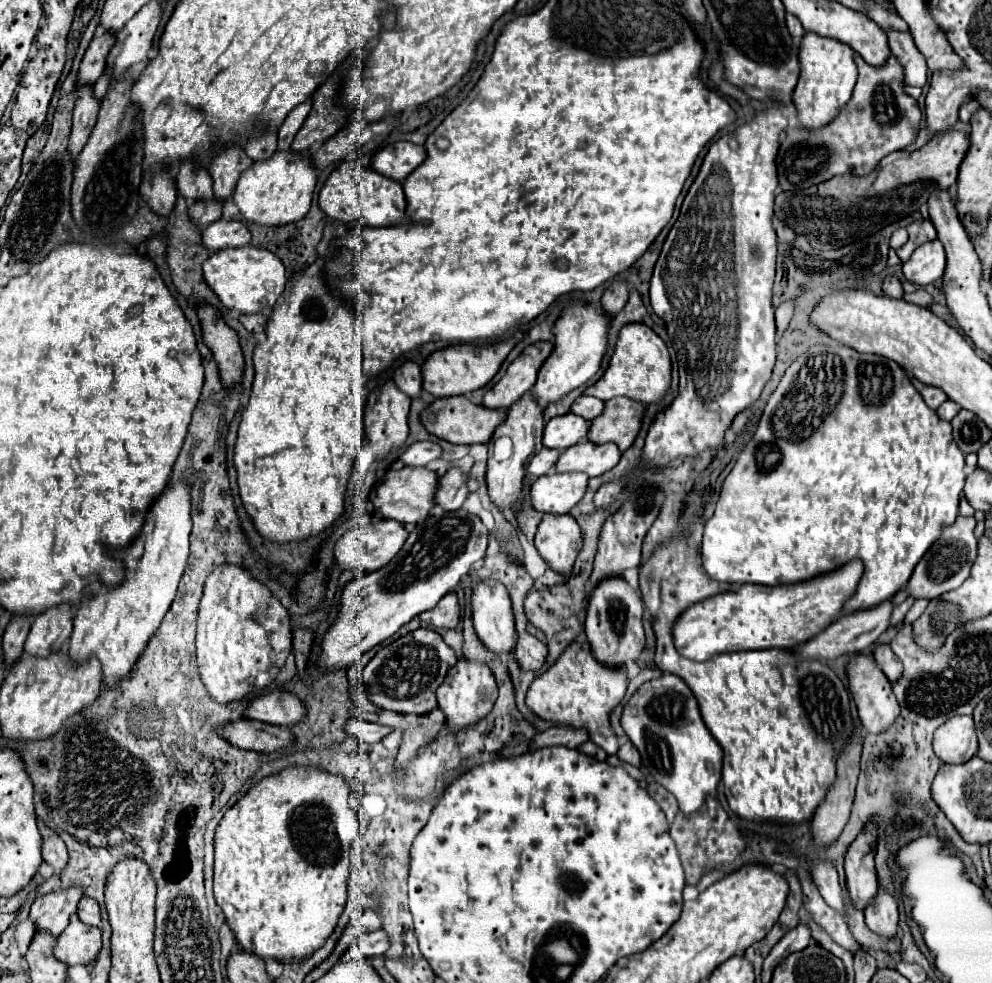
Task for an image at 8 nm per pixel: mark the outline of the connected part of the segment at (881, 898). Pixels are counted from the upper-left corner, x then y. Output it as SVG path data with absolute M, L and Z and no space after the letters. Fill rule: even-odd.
M878 889L876 901L866 907L866 925L870 931L886 939L898 937L898 905L884 889Z

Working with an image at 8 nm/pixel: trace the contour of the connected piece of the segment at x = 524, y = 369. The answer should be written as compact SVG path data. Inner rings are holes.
M538 341L534 345L528 345L508 365L506 375L484 393L482 405L490 409L508 409L512 403L516 403L536 383L538 369L542 367L550 353L552 353L550 341Z

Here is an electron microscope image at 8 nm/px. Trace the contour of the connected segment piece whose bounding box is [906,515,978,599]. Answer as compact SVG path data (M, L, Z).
M958 515L956 521L952 525L944 525L938 541L934 541L934 545L928 549L928 553L924 553L924 557L920 559L920 563L916 565L906 589L908 595L914 595L916 599L934 599L940 597L946 591L958 589L970 575L970 567L976 559L976 537L974 537L974 527L976 527L976 519L974 517L962 517Z

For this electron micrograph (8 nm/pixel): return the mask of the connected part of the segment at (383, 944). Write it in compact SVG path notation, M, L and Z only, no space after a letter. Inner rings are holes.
M378 929L378 931L372 931L372 933L362 933L356 939L356 945L360 947L362 955L368 959L368 957L374 957L374 955L384 955L386 953L388 937L382 929Z

